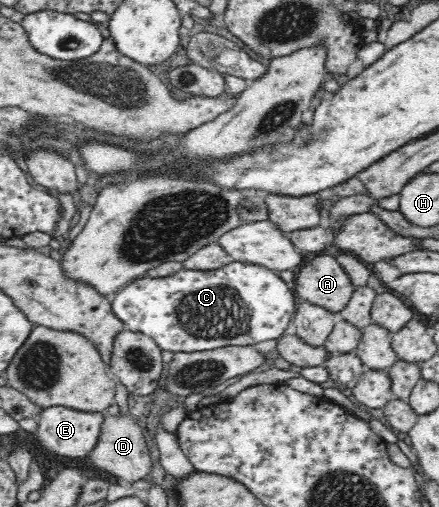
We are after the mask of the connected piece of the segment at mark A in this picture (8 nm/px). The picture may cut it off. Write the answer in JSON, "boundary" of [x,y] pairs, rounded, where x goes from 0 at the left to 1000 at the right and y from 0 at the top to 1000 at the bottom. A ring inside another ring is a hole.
{"boundary":[[[752,503],[718,505],[699,523],[692,523],[674,546],[672,578],[679,586],[702,592],[715,602],[727,602],[738,609],[756,611],[765,621],[793,602],[802,586],[809,562],[800,546],[784,533],[772,515]]]}

